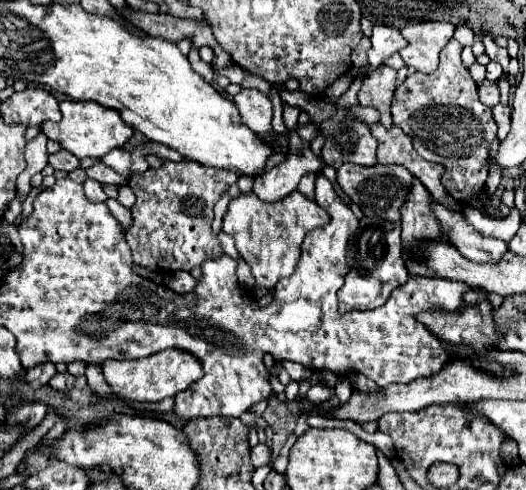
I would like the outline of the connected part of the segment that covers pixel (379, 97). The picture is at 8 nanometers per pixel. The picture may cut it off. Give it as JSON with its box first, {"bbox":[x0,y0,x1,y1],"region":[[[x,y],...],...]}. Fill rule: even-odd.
{"bbox":[358,65,396,129],"region":[[[380,65],[368,77],[362,79],[362,89],[358,93],[358,101],[364,107],[374,107],[380,111],[380,123],[386,129],[392,129],[392,117],[390,117],[390,103],[396,89],[396,71],[392,67]]]}

